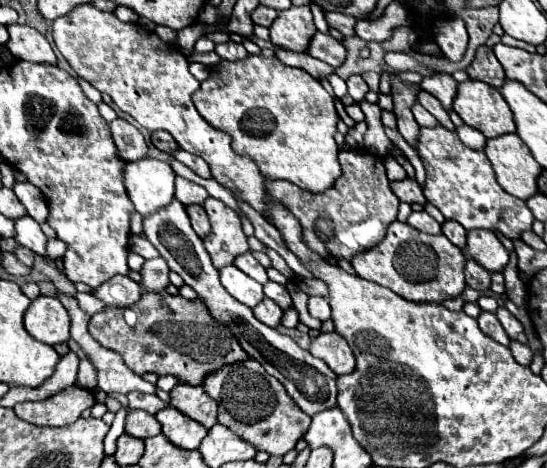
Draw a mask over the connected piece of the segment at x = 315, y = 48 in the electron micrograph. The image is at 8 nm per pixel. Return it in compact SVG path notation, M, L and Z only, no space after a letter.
M319 31L313 35L313 43L309 43L307 53L319 61L329 63L331 67L339 67L347 57L345 47L337 39L333 39L327 33L319 33Z

